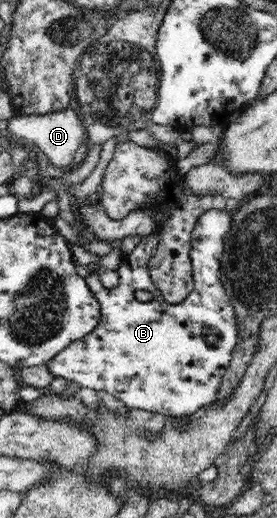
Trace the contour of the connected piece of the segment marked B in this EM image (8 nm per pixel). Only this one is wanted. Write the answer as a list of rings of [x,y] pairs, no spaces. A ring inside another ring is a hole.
[[[215,209],[199,217],[192,233],[190,253],[194,289],[181,303],[167,303],[150,276],[148,261],[159,241],[155,232],[142,237],[132,253],[124,256],[123,267],[116,269],[121,281],[115,289],[105,289],[100,283],[100,274],[91,270],[85,282],[100,305],[101,315],[98,326],[85,337],[70,343],[45,363],[53,377],[75,381],[81,388],[88,387],[95,391],[111,393],[133,410],[160,413],[175,419],[193,415],[198,409],[212,406],[218,398],[222,379],[234,358],[235,346],[238,345],[239,330],[236,313],[220,281],[220,261],[225,251],[227,231],[232,225],[232,215],[231,211]],[[137,290],[152,293],[153,300],[139,302],[135,298]]]

